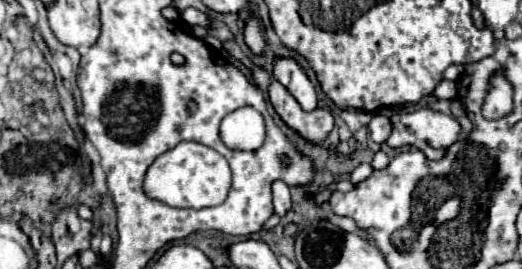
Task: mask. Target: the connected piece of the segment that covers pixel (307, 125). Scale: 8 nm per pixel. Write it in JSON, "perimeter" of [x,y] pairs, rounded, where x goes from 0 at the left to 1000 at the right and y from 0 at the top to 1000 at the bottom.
{"perimeter":[[[525,290],[513,320],[513,372],[544,461],[598,535],[617,535],[640,476],[640,439],[628,409],[605,401],[602,416],[582,416],[563,357],[536,305],[525,305]]]}

